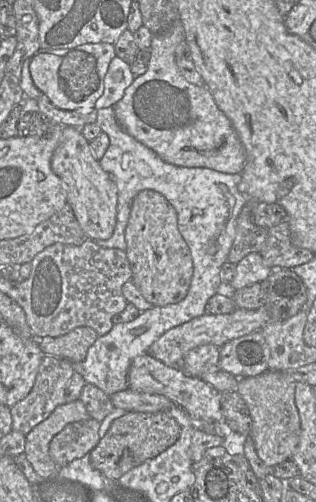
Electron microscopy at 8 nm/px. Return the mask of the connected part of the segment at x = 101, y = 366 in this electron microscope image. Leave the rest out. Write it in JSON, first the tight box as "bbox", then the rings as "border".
{"bbox":[74,107,248,396],"border":[[[107,107],[97,110],[97,126],[109,136],[110,144],[104,156],[99,161],[102,169],[115,182],[118,190],[117,220],[112,236],[109,239],[93,240],[104,248],[126,250],[126,226],[129,220],[131,204],[134,197],[142,190],[155,190],[161,193],[175,208],[178,215],[178,229],[186,241],[193,259],[193,276],[187,295],[180,302],[166,306],[155,306],[143,311],[131,322],[114,324],[112,329],[100,336],[88,349],[86,357],[79,363],[74,363],[74,373],[79,373],[86,384],[92,384],[111,396],[128,388],[128,371],[132,361],[140,355],[148,353],[150,346],[165,332],[182,325],[191,319],[206,313],[207,301],[216,293],[231,293],[228,284],[223,284],[220,278],[222,265],[227,261],[228,254],[236,236],[237,218],[248,201],[248,198],[238,190],[240,174],[224,173],[206,167],[182,167],[165,162],[154,151],[129,135],[117,122],[114,108]]]}

